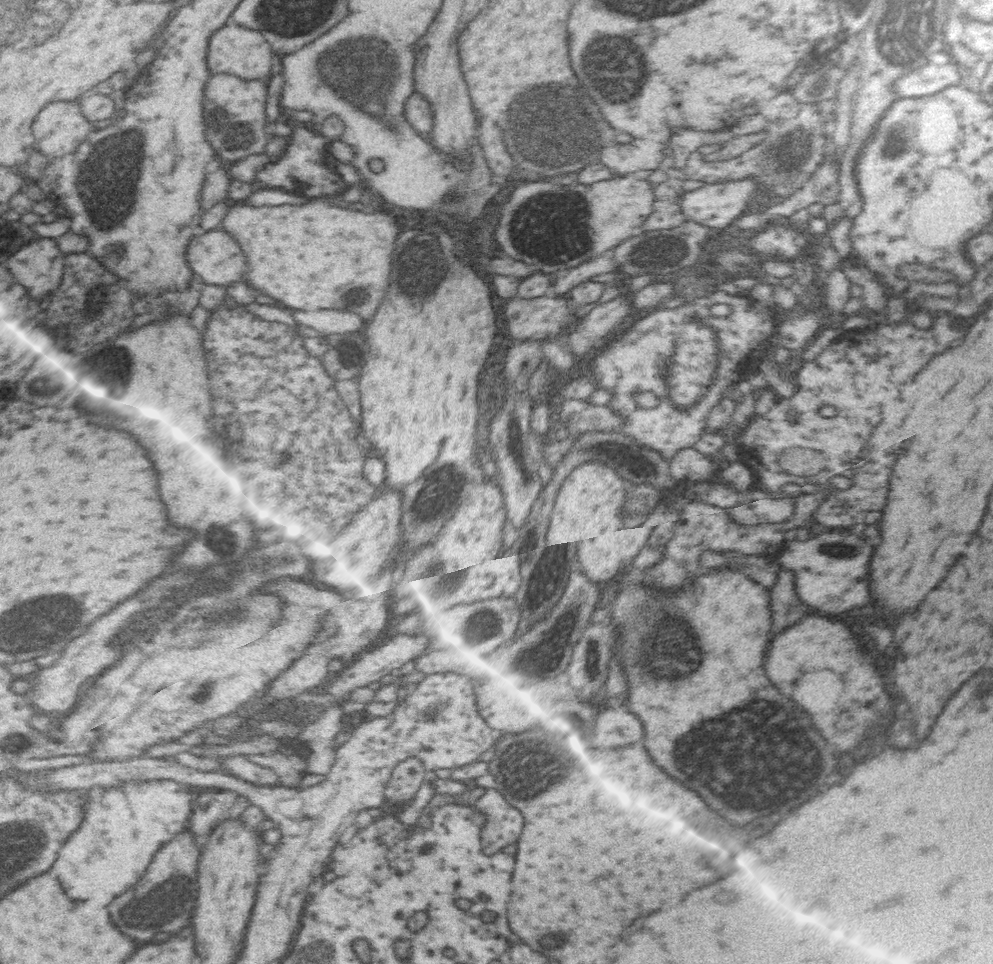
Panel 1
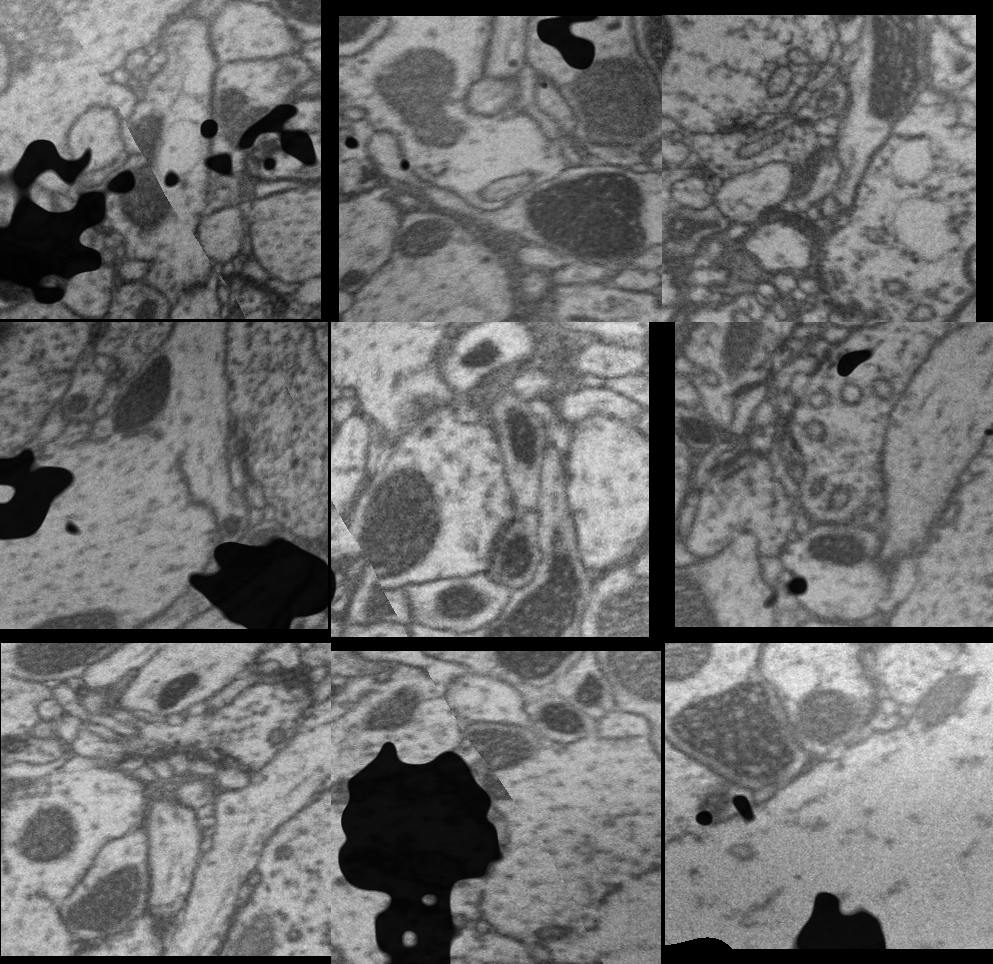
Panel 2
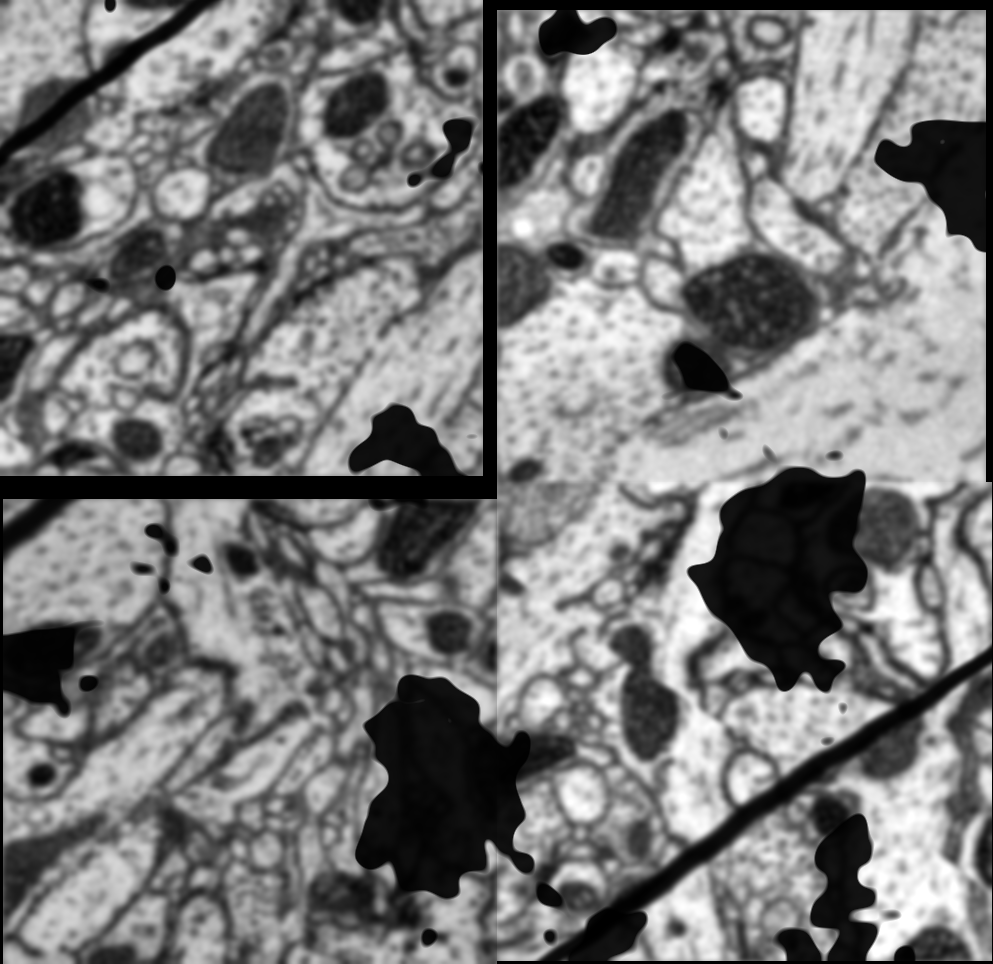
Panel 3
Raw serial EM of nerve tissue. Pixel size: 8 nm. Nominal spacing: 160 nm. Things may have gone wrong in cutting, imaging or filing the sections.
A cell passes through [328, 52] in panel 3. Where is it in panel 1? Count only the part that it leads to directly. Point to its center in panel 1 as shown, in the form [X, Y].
[928, 81]

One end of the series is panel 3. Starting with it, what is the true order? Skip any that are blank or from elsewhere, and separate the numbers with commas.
3, 1, 2

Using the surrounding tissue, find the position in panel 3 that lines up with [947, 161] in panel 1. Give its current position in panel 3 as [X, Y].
[409, 131]

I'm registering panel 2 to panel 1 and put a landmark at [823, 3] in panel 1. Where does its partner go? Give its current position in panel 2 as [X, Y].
[812, 29]

